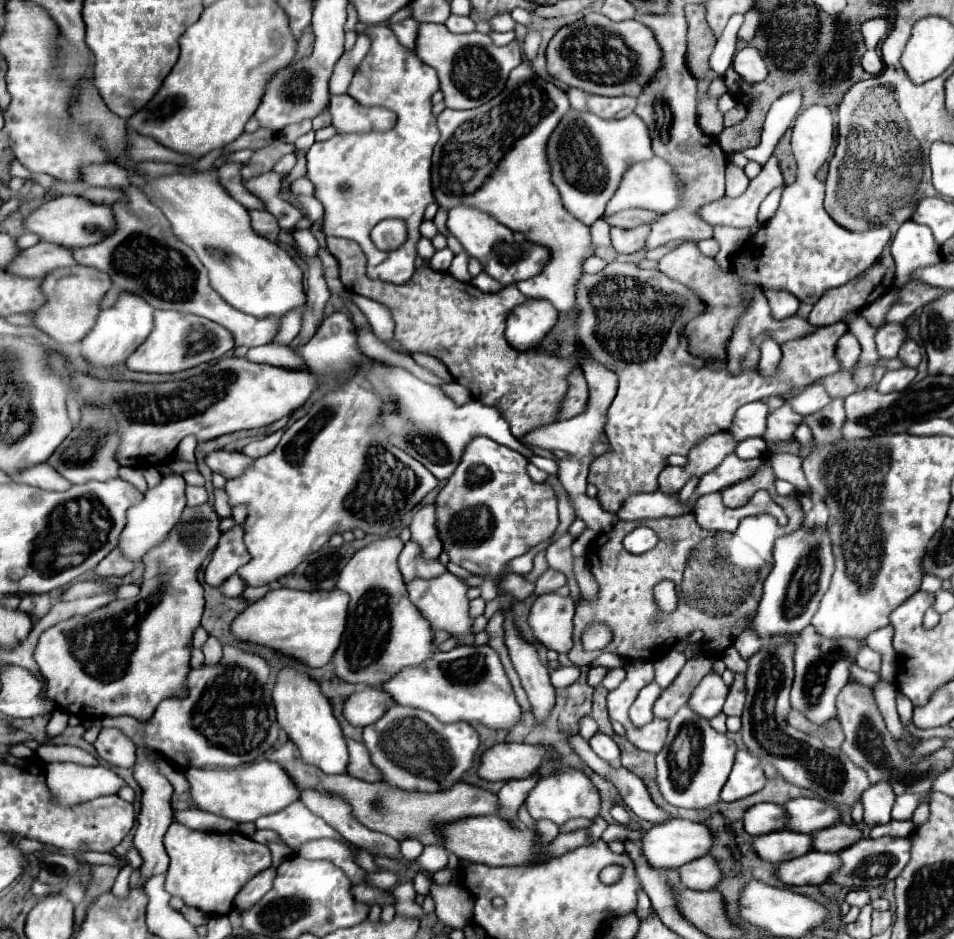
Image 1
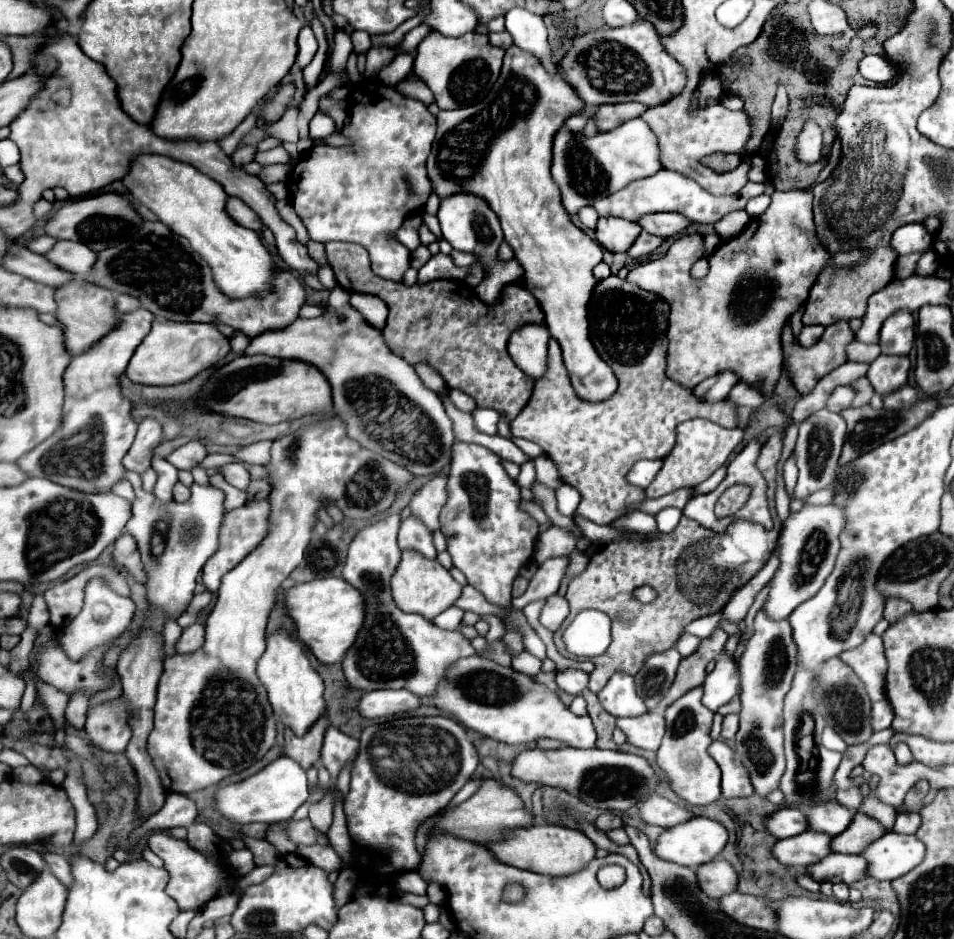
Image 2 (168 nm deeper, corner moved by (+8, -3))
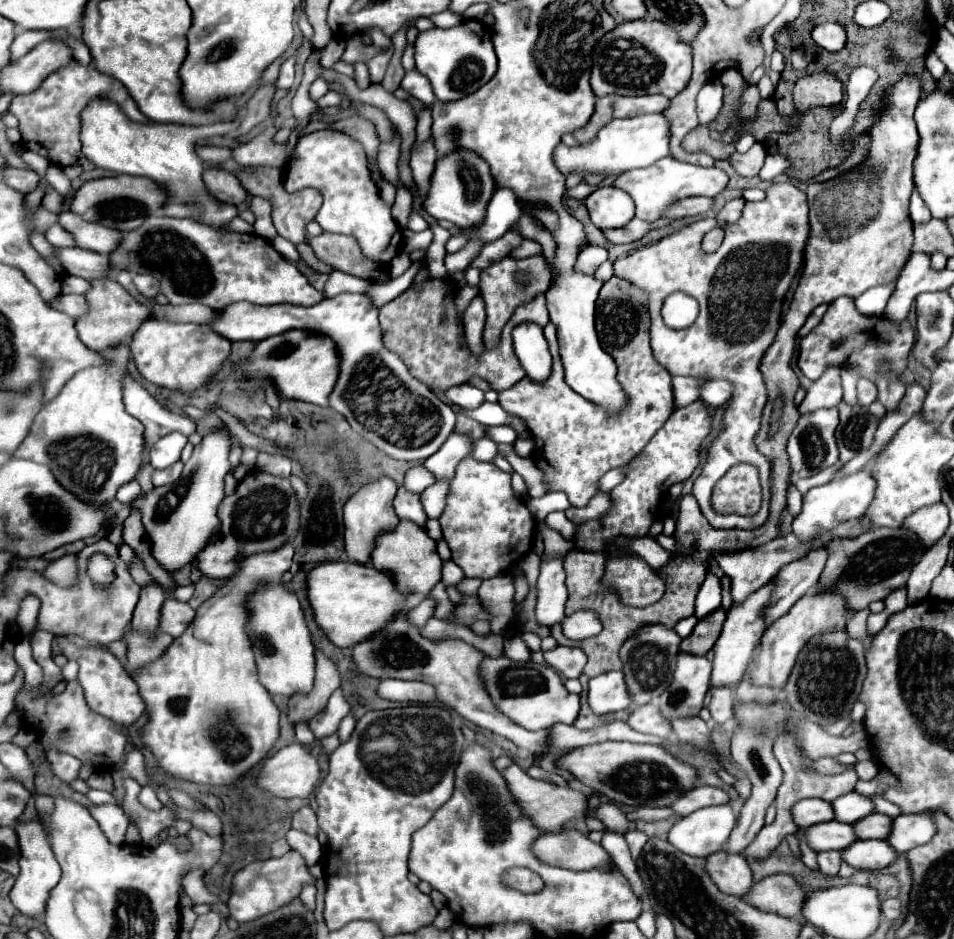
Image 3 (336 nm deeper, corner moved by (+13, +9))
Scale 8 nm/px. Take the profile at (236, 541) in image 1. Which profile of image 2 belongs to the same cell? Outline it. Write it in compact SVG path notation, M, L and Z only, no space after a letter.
M254 501L250 505L238 507L230 513L224 515L222 521L222 529L220 529L220 545L218 551L214 553L214 557L210 557L210 561L206 561L204 569L202 569L202 581L206 585L208 591L218 591L220 587L220 579L234 569L266 535L268 531L268 513L270 513L270 505L268 501Z

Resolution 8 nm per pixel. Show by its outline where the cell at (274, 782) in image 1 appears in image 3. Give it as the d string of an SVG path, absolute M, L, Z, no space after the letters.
M301 743L279 749L263 765L257 785L277 797L309 797L319 781L317 755Z

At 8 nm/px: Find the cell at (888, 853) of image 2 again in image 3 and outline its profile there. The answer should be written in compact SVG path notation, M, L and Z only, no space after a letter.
M925 809L919 813L899 815L893 823L891 837L887 839L899 853L907 853L913 847L925 845L937 833L937 823L933 819L933 811Z

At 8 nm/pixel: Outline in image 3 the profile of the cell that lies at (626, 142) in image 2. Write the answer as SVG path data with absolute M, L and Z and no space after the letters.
M639 115L631 119L613 119L609 121L599 135L589 145L567 147L559 145L555 153L557 167L567 175L571 171L601 171L609 175L619 175L629 169L649 167L661 157L669 155L669 121L665 115Z

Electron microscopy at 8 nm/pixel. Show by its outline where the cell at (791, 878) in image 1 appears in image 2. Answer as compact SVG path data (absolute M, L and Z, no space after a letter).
M830 853L822 861L806 867L804 873L810 875L818 883L824 883L824 881L852 883L852 881L858 881L858 879L864 879L866 861L860 855Z

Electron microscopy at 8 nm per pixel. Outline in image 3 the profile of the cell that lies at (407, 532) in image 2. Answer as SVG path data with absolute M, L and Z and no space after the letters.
M401 485L399 491L397 491L397 497L395 497L395 501L393 501L393 507L395 507L399 519L411 519L411 521L415 521L415 523L421 525L421 527L423 527L425 521L427 521L427 515L425 515L425 511L423 511L423 507L421 507L419 495L417 495L417 493L409 493L403 485Z

